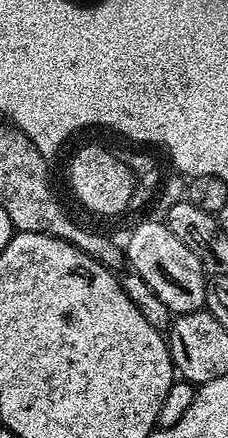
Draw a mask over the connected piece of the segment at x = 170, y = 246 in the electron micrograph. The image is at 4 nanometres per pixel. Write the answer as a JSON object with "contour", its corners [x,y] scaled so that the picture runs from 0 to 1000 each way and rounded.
{"contour":[[[706,502],[640,505],[627,514],[596,516],[570,532],[570,553],[548,553],[544,566],[566,612],[605,623],[614,637],[632,637],[632,646],[649,646],[667,664],[684,664],[684,674],[702,674],[715,692],[746,703],[750,717],[860,715],[899,699],[912,623],[886,591],[825,573],[825,564],[807,564],[807,555],[789,555],[789,546],[772,546],[772,537],[754,537],[754,527]]]}

